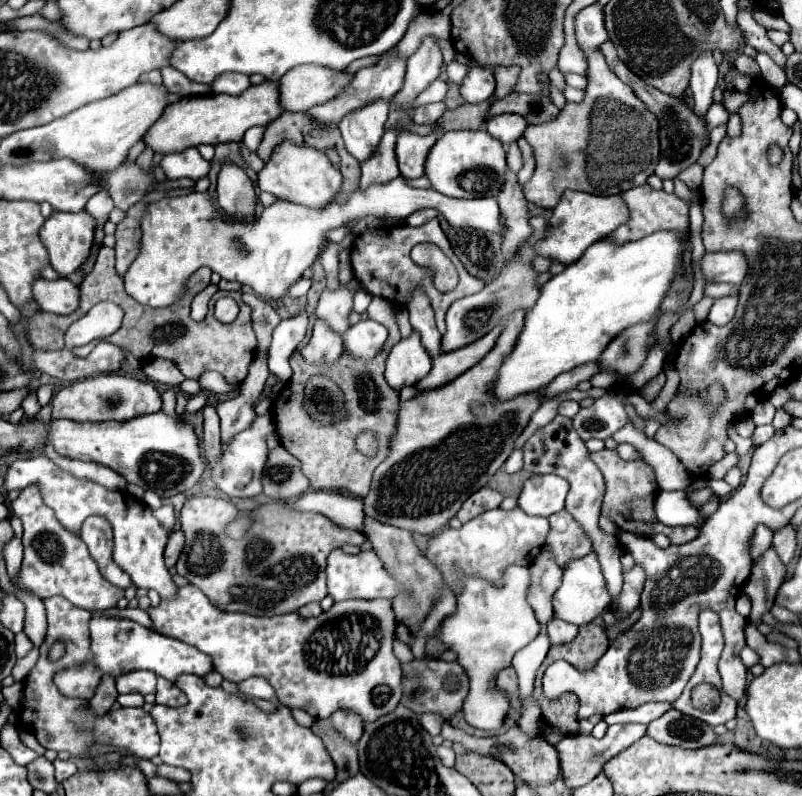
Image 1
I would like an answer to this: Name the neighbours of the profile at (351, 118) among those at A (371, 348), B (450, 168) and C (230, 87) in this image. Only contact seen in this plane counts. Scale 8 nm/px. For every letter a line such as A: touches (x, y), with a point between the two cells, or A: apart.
A: apart
B: apart
C: apart

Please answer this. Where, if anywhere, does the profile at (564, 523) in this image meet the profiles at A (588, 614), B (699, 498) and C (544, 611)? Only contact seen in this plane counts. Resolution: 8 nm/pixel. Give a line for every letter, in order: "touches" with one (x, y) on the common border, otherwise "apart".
A: touches (576, 557)
B: apart
C: touches (553, 556)

